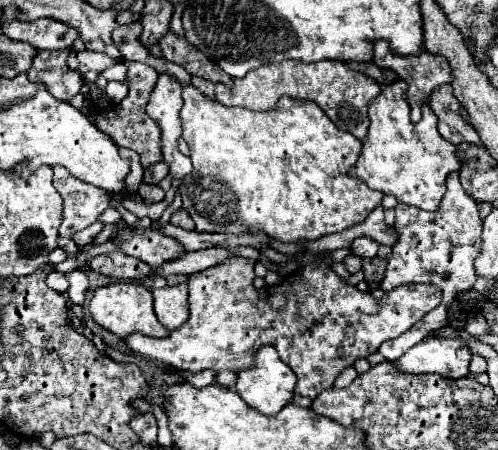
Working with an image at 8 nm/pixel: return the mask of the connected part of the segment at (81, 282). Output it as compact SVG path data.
M76 269L76 271L70 271L66 273L66 279L70 283L68 287L68 297L72 299L74 305L82 305L84 303L84 295L86 295L86 289L88 289L88 277L84 271Z

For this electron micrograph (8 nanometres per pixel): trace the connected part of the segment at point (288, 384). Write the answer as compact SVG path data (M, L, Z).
M262 345L256 351L254 365L250 369L244 369L238 373L236 391L248 407L252 407L264 415L276 415L284 405L288 405L292 401L294 385L296 385L296 375L284 361L280 361L278 351L272 345Z

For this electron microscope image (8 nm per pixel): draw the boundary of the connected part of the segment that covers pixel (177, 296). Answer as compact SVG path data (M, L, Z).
M172 285L162 289L152 289L154 311L158 321L168 329L178 329L188 319L188 285Z

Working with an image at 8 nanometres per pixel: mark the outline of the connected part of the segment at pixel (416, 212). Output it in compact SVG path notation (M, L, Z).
M452 173L446 181L446 193L440 201L440 207L436 211L422 211L414 207L406 207L404 203L398 203L394 207L396 211L396 233L398 241L392 247L392 257L388 259L388 269L384 279L380 281L380 287L384 293L400 287L402 283L434 283L442 289L442 303L432 309L422 321L412 325L412 329L404 331L400 337L392 341L384 341L380 345L380 355L388 361L402 357L412 345L416 345L420 339L428 337L430 331L446 327L448 321L448 309L458 299L460 293L466 293L474 287L478 273L474 269L474 261L480 255L482 249L482 221L478 203L464 193L460 185L460 173Z

